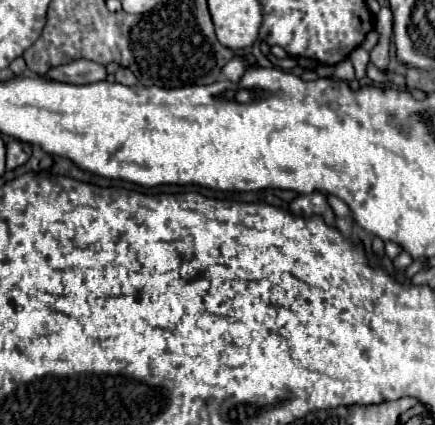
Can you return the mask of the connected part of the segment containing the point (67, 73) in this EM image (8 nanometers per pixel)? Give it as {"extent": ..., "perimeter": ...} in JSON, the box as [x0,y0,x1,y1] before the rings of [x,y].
{"extent":[45,60,105,84],"perimeter":[[[73,60],[71,64],[63,64],[59,68],[51,68],[51,72],[45,74],[49,80],[63,80],[67,84],[93,84],[99,80],[105,80],[105,66],[93,62],[93,60]]]}

